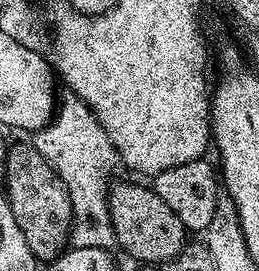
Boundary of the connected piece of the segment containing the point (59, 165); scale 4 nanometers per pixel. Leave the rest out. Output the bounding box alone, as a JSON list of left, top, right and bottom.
[31,93,119,248]

